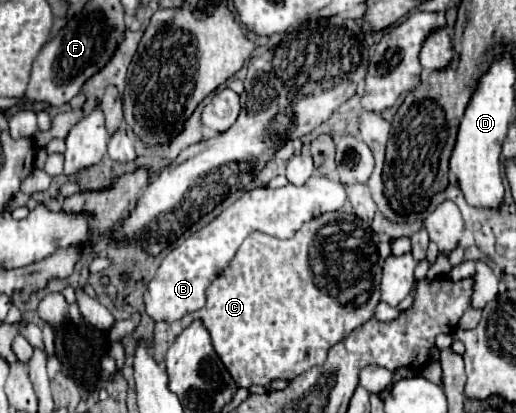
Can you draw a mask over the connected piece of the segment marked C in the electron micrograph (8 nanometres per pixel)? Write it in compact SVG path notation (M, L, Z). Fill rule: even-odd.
M329 212L313 218L291 240L251 232L233 258L233 264L209 286L207 306L187 314L181 320L181 326L187 328L193 320L203 322L215 352L241 388L253 384L265 386L277 378L293 380L313 366L323 364L331 346L373 318L381 300L379 286L383 262L389 256L391 244L381 242L355 214Z

